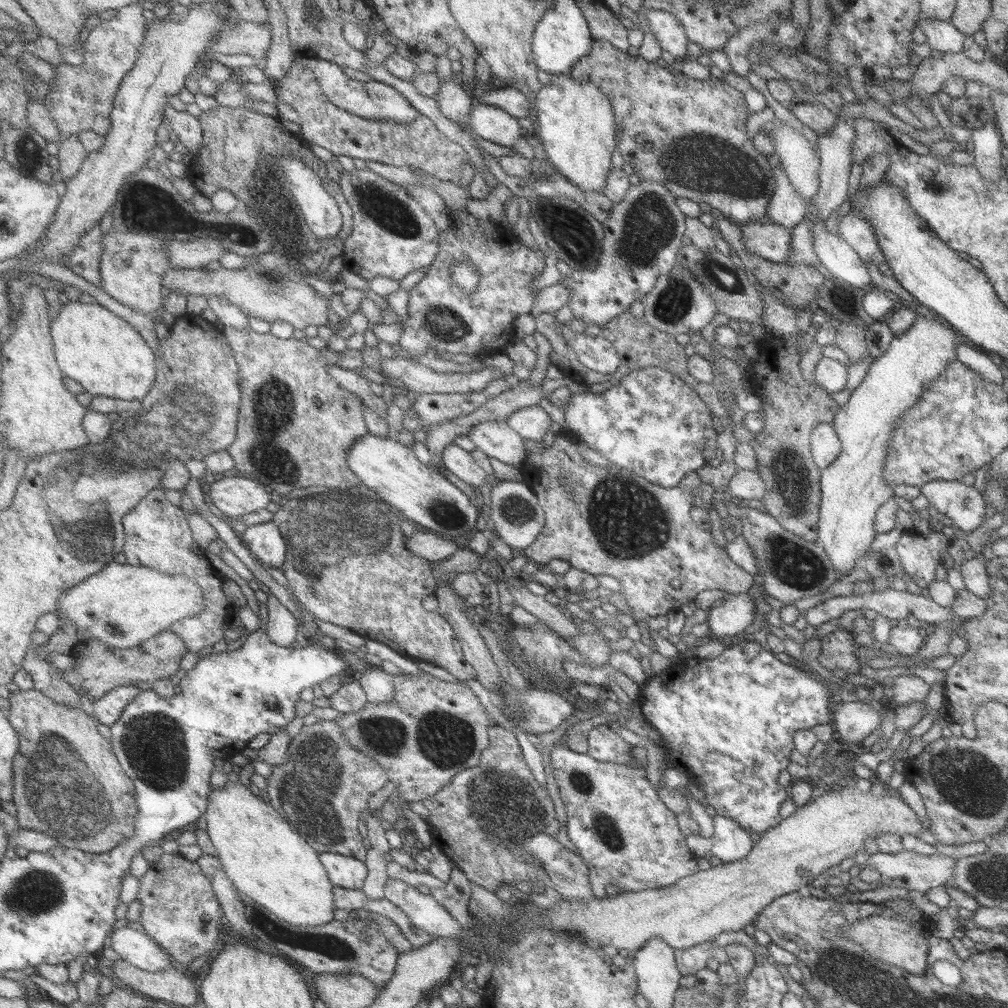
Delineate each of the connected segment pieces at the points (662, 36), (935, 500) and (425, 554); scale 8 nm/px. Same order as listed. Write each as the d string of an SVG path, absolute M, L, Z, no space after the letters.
M645 9L644 20L661 50L669 52L677 62L688 58L686 34L673 15L661 10Z
M933 480L921 485L920 494L939 514L947 516L954 529L964 534L977 528L985 519L984 500L975 488L959 480Z
M417 531L408 538L407 547L413 554L436 564L447 560L455 551L463 547L463 543L447 539L437 533Z

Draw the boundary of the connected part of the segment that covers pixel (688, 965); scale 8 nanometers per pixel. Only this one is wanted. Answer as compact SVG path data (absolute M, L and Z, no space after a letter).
M710 941L674 951L675 964L681 976L694 975L706 967L706 962L713 957L719 964L727 963L728 956L723 947L711 945Z

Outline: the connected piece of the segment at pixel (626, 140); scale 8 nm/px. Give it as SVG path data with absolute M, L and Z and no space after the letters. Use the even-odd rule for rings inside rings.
M596 39L593 43L591 52L587 57L582 58L571 70L573 79L577 79L580 82L591 82L595 86L599 86L603 93L608 97L608 101L612 103L613 114L616 115L616 133L618 138L617 150L621 158L631 166L633 173L637 176L640 182L659 182L661 186L665 187L665 190L674 200L684 198L691 200L694 203L708 204L713 210L714 214L718 214L722 217L731 220L734 224L743 225L745 223L751 223L758 220L758 218L765 216L767 212L767 206L769 204L769 198L773 194L774 180L772 177L772 169L769 163L766 161L766 155L759 154L752 145L752 141L745 135L745 120L749 115L744 103L743 93L733 89L725 82L723 88L717 88L715 90L712 85L708 85L704 81L693 80L688 76L681 75L677 71L667 70L657 66L657 64L649 64L646 59L641 60L641 57L635 55L633 58L629 56L629 52L616 49L611 43L605 42L604 39ZM639 94L647 94L649 96L649 106L629 106L633 104L633 100L637 100Z

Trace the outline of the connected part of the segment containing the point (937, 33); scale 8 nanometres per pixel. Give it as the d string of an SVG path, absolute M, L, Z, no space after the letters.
M919 14L918 26L926 36L930 50L940 54L961 53L965 35L960 33L949 21L925 19Z

